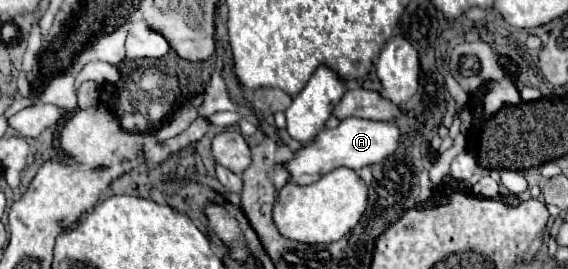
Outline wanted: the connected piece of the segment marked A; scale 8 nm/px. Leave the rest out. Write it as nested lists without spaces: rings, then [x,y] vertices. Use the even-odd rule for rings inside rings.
[[[346,118],[334,130],[322,130],[318,138],[298,150],[292,160],[286,162],[286,170],[290,172],[290,180],[296,184],[314,184],[324,174],[332,172],[334,168],[346,166],[352,170],[360,170],[364,166],[372,166],[376,162],[386,160],[392,156],[400,146],[400,130],[392,122],[374,122],[362,118]]]

